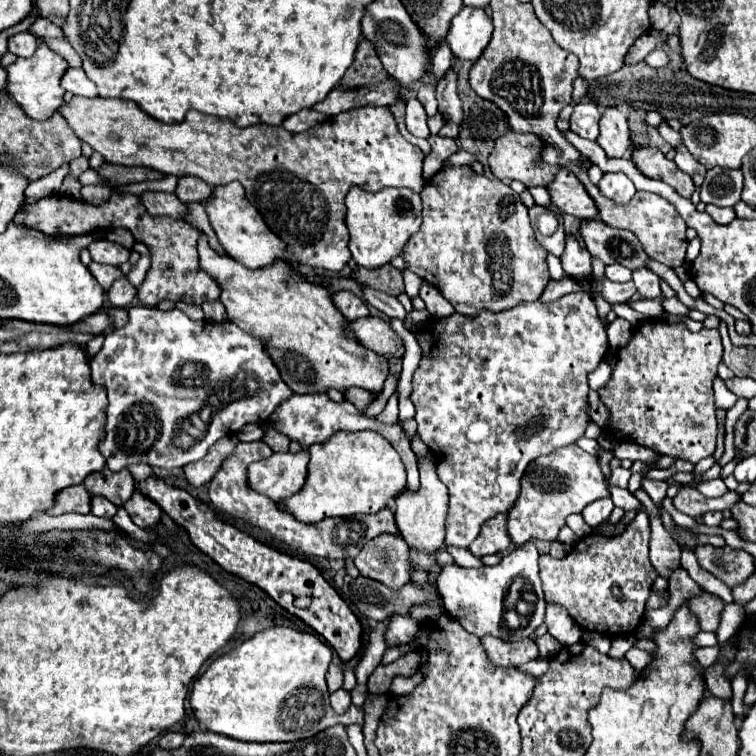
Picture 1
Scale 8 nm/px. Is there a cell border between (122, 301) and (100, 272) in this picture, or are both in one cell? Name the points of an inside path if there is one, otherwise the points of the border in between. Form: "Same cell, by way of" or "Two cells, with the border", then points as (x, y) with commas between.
Two cells, with the border (107, 291), (112, 287), (112, 284), (114, 284), (114, 282), (117, 279), (125, 277)

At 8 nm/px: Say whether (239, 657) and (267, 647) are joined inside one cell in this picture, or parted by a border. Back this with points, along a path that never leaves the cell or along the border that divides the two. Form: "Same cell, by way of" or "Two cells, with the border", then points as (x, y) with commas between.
Same cell, by way of (255, 659)

